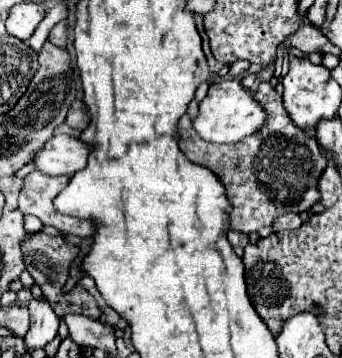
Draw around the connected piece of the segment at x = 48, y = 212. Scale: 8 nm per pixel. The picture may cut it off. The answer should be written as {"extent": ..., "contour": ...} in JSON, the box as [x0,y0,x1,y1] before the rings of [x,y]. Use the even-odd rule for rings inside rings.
{"extent":[19,170,93,238],"contour":[[[33,170],[31,174],[25,176],[25,184],[19,196],[19,210],[23,214],[37,216],[43,224],[55,226],[65,234],[87,238],[93,234],[91,222],[77,222],[77,218],[57,214],[57,210],[53,208],[53,198],[61,192],[61,188],[65,188],[67,182],[69,176],[45,178],[45,174],[37,174],[37,170]]]}

